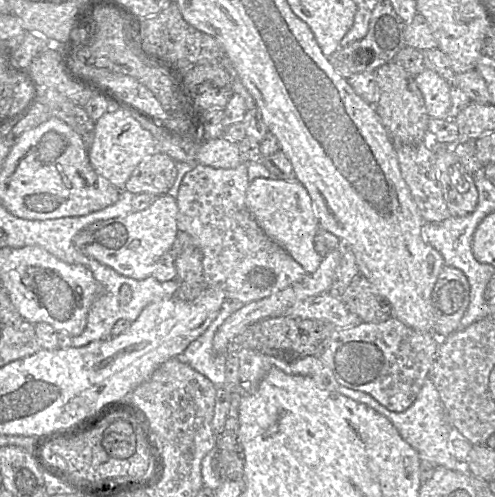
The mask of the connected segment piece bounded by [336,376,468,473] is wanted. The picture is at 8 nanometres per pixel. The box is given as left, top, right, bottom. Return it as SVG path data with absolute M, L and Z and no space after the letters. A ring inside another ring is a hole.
M429 376L424 380L415 401L403 412L393 412L386 409L371 395L362 391L344 386L339 386L336 391L352 400L366 404L385 416L394 425L400 436L418 452L421 460L427 460L435 466L442 466L450 470L467 473L467 463L460 463L452 454L450 443L455 433L448 423L439 393Z

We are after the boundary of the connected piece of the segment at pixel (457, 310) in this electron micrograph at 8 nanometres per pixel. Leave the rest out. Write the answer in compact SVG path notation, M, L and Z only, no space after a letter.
M445 266L439 274L430 298L432 333L444 339L459 330L460 321L470 303L470 285L465 274Z

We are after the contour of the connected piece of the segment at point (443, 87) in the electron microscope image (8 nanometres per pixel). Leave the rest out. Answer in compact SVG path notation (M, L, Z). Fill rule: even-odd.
M425 69L414 77L414 81L423 96L429 117L440 120L449 119L451 84L430 69Z

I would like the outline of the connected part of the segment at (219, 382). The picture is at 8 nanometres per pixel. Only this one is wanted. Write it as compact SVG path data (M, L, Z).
M221 309L208 328L197 339L192 341L182 354L175 357L204 375L217 388L223 387L225 384L225 367L224 365L218 367L215 365L213 339L218 328L229 315L231 315L231 311Z

